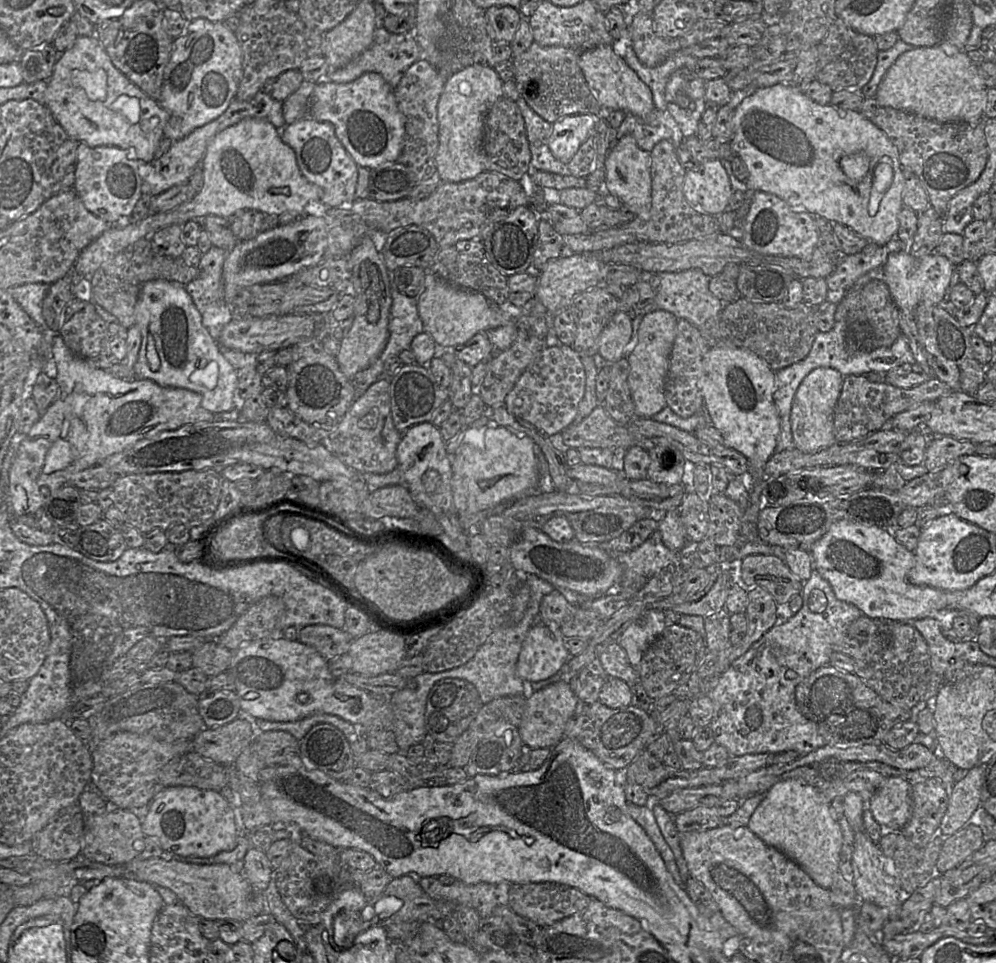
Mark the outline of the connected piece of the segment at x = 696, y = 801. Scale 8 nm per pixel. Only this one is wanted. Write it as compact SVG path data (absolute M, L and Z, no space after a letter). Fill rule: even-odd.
M723 784L703 785L693 788L677 789L658 801L668 813L675 816L683 811L702 805L707 795L721 796Z

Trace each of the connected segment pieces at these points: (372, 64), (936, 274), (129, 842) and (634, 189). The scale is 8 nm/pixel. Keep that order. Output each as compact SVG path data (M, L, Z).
M378 25L374 31L372 44L343 68L330 70L326 77L332 82L349 83L366 72L376 72L395 89L408 68L421 58L422 50L418 45L414 30L404 34L392 34L383 26Z
M892 252L883 266L884 282L900 311L914 314L918 304L929 301L940 305L948 290L956 266L945 256L933 252L922 258L915 258L909 252Z
M110 806L110 810L102 814L86 817L82 854L92 861L108 865L126 864L141 854L144 842L142 818L131 810Z
M630 134L620 138L607 156L606 187L609 193L618 196L636 217L643 220L650 218L652 203L651 154L641 149Z

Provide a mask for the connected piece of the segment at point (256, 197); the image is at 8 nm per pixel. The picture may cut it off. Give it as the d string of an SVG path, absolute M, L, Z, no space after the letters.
M244 118L235 125L217 133L207 145L202 158L203 186L194 198L167 212L149 213L144 219L129 225L111 225L99 237L85 247L79 254L72 272L91 280L95 271L117 254L130 250L141 238L150 240L158 230L171 226L183 225L190 220L202 220L207 215L215 215L230 219L239 210L257 210L271 215L292 213L302 216L304 208L310 200L321 200L323 189L309 182L301 173L294 150L285 144L277 129L269 121L261 118Z

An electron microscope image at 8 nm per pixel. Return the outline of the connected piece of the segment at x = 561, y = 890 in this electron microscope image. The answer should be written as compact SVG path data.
M552 882L512 884L508 896L508 906L516 914L533 921L540 927L548 927L583 910L590 901L591 897L579 889Z

